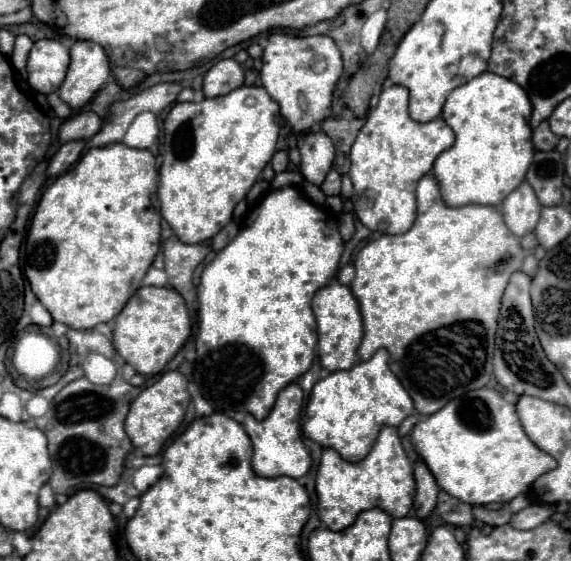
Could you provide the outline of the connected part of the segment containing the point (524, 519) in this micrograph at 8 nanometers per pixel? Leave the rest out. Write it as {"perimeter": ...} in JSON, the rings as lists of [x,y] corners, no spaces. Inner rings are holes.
{"perimeter":[[[531,504],[529,508],[513,514],[509,524],[515,526],[517,530],[531,530],[531,528],[547,522],[553,514],[555,514],[555,506],[551,506],[551,504]]]}

